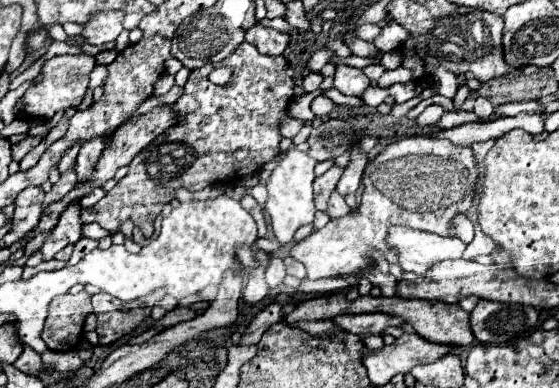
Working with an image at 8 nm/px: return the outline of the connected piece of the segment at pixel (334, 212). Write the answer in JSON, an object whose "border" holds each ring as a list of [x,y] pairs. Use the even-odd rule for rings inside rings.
{"border":[[[335,190],[333,196],[329,198],[329,208],[327,208],[327,214],[331,218],[341,218],[341,216],[347,216],[351,212],[351,208],[347,206],[347,202],[343,200],[343,196]]]}

